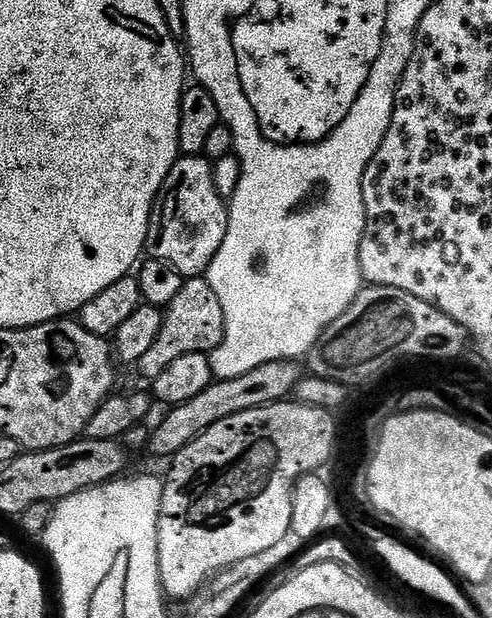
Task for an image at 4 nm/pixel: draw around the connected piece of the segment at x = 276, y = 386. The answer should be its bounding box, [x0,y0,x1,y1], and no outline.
[146,360,301,460]

